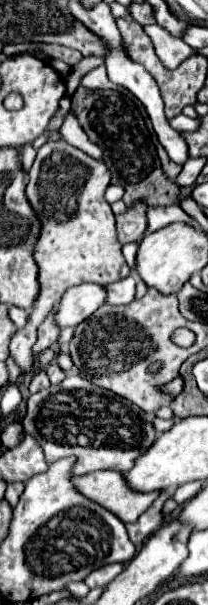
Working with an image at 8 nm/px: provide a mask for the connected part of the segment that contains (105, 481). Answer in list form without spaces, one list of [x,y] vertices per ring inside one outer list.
[[[97,470],[91,474],[75,476],[71,482],[79,494],[113,512],[125,524],[135,522],[137,516],[141,516],[159,494],[137,494],[135,490],[129,490],[125,480],[121,480],[121,472],[111,470]]]

